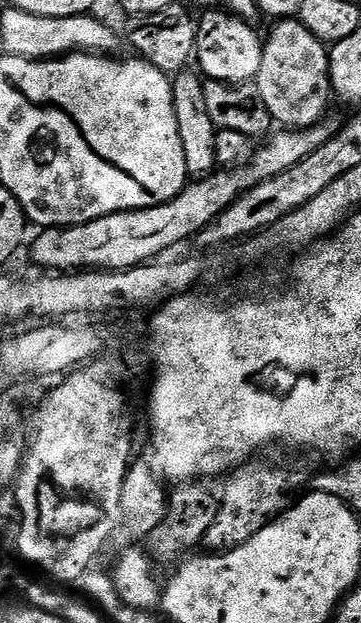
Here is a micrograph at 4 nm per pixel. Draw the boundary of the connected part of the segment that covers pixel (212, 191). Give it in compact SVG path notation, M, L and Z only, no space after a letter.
M327 122L314 124L312 128L301 128L298 130L279 130L268 135L262 141L263 144L254 149L249 162L244 162L238 166L228 167L226 170L219 170L214 175L195 178L184 188L183 193L161 206L152 208L142 208L132 212L114 212L108 216L97 218L88 224L74 224L72 228L48 228L40 231L39 237L35 240L35 245L31 248L31 256L40 264L43 270L58 270L67 274L72 270L122 270L125 268L136 268L138 264L146 264L154 261L162 252L167 252L170 248L175 248L178 244L183 244L187 239L198 237L203 229L208 228L214 220L226 210L233 202L237 202L239 196L244 196L250 188L256 188L261 182L269 178L277 178L277 174L285 174L285 170L293 170L297 162L309 158L313 150L325 146L333 135L333 128Z

